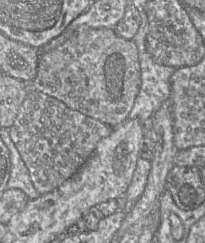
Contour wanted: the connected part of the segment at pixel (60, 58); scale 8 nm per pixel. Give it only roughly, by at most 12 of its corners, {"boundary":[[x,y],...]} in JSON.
{"boundary":[[85,28],[40,53],[30,90],[115,128],[140,85],[135,42]]}

